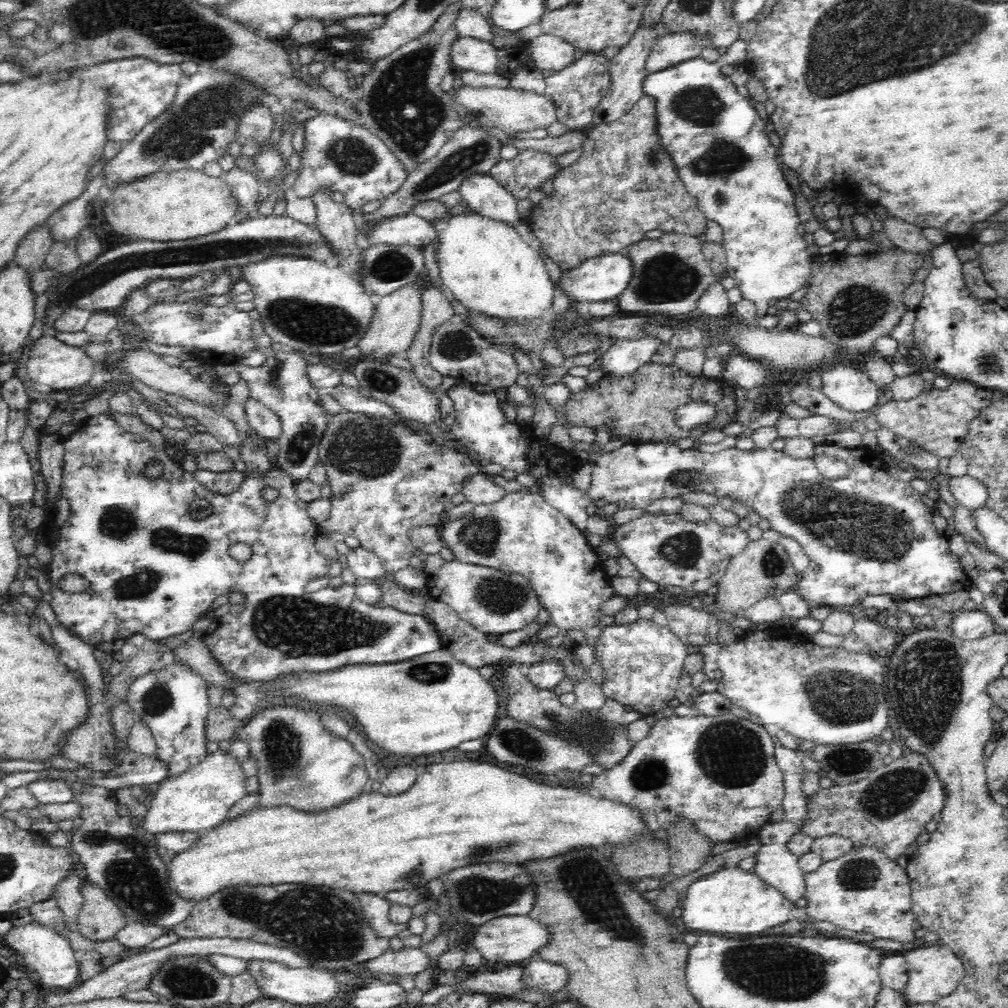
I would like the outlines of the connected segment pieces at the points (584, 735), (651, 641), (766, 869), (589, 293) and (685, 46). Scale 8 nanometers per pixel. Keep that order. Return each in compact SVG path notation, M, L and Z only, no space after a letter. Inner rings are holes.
M512 664L506 670L502 682L504 682L504 690L510 692L510 706L504 712L504 716L508 714L512 720L544 736L554 736L578 750L584 750L584 754L588 754L588 764L598 764L600 768L604 768L604 772L622 764L636 746L634 742L628 740L626 726L604 720L596 708L576 708L576 706L562 704L562 698L552 688L540 688L528 678L526 666Z
M636 618L630 624L602 626L594 638L594 660L602 668L602 696L604 700L616 700L622 706L630 706L640 712L642 718L654 716L658 710L668 708L668 702L676 696L678 676L684 670L688 656L688 644L684 644L668 626L658 626L650 618Z
M770 844L764 846L758 854L758 864L752 870L758 874L768 886L782 892L784 898L794 906L802 896L806 896L806 872L800 866L800 858L794 856L788 848Z
M606 254L602 258L594 258L590 262L586 262L586 266L582 266L580 270L570 272L566 278L556 278L558 288L568 296L574 296L576 300L582 302L618 302L618 298L624 294L624 290L630 286L632 278L634 278L634 262L630 260L630 254Z
M664 34L664 38L658 38L652 44L652 50L644 62L644 76L660 74L672 66L678 66L686 60L700 58L702 50L706 46L694 38L684 34Z

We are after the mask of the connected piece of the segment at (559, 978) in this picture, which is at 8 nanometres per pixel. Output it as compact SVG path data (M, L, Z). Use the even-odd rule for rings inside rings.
M532 960L524 966L524 978L530 986L542 992L560 992L572 982L570 970L564 964L548 962L548 960Z

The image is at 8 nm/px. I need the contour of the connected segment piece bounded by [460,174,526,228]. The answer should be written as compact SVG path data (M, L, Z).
M478 174L474 178L468 178L462 184L460 194L468 202L466 206L478 216L508 224L510 228L518 222L526 224L526 218L520 220L520 214L516 210L518 198L510 194L510 190L500 186L490 174Z

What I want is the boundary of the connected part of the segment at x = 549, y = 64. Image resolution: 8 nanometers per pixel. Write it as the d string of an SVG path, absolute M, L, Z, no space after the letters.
M542 34L536 40L528 42L530 48L530 58L532 62L538 66L538 70L542 72L560 72L568 66L572 66L576 48L572 44L568 44L562 38L556 38L552 34Z

